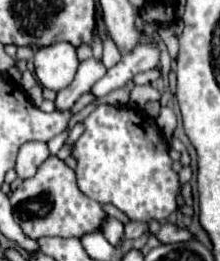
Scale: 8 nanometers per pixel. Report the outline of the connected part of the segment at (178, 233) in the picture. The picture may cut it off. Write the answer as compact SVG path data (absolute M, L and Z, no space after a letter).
M162 224L160 232L156 234L156 238L162 242L162 244L174 244L174 242L186 242L186 240L192 240L192 232L188 228L178 228L176 224Z

